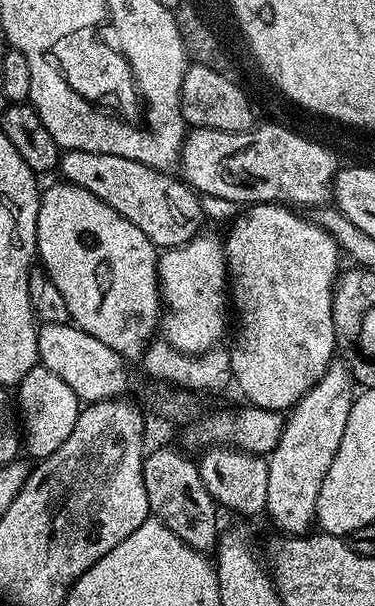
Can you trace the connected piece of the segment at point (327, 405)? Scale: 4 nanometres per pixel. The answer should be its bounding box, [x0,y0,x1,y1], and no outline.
[265,361,355,536]

